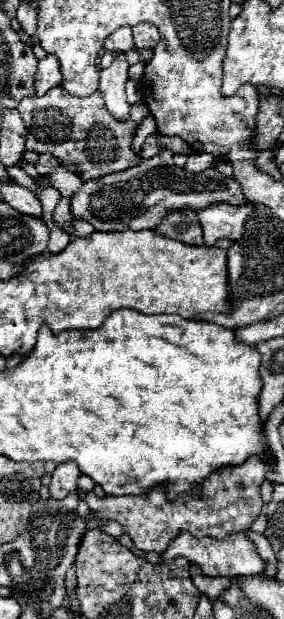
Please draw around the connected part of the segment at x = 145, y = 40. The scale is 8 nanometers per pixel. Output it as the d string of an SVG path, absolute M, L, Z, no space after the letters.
M141 22L137 26L131 28L133 30L133 40L137 48L155 48L159 42L159 30L149 24L149 22Z

